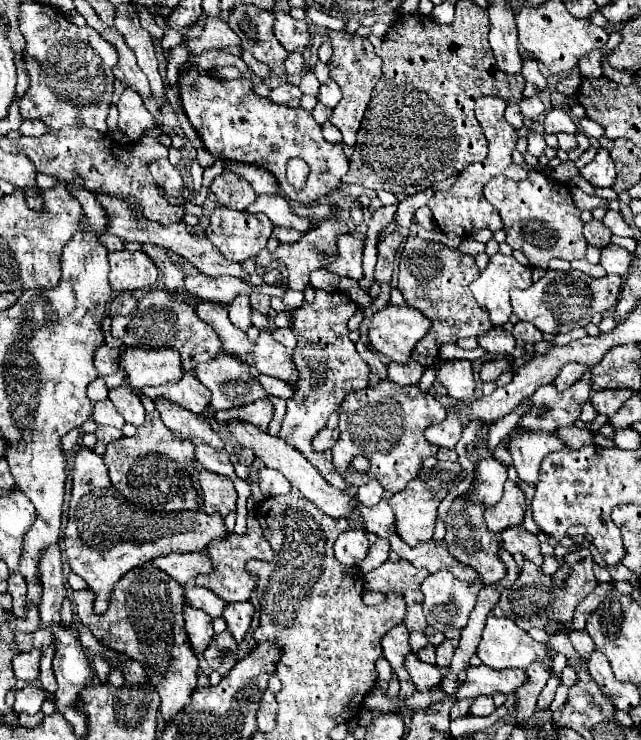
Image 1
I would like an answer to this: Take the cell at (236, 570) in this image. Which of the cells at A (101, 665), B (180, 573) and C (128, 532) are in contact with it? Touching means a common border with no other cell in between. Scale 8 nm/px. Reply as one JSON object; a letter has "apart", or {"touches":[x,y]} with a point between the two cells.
{"A":"apart","B":{"touches":[212,565]},"C":{"touches":[214,541]}}

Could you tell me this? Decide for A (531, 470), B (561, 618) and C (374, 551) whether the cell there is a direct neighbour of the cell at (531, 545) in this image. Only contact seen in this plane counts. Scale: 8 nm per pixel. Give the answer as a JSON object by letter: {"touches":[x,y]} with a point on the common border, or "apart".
{"A":"apart","B":{"touches":[533,562]},"C":"apart"}

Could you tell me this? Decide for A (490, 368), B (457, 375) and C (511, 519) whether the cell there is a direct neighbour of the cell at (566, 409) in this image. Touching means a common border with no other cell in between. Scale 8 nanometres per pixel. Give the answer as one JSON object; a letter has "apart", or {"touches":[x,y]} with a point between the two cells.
{"A":"apart","B":"apart","C":"apart"}

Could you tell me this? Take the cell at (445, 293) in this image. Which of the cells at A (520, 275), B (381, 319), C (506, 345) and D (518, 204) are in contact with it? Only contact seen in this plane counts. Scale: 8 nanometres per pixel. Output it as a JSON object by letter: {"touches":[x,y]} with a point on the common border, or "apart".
{"A":{"touches":[478,301]},"B":{"touches":[429,328]},"C":{"touches":[485,332]},"D":"apart"}

